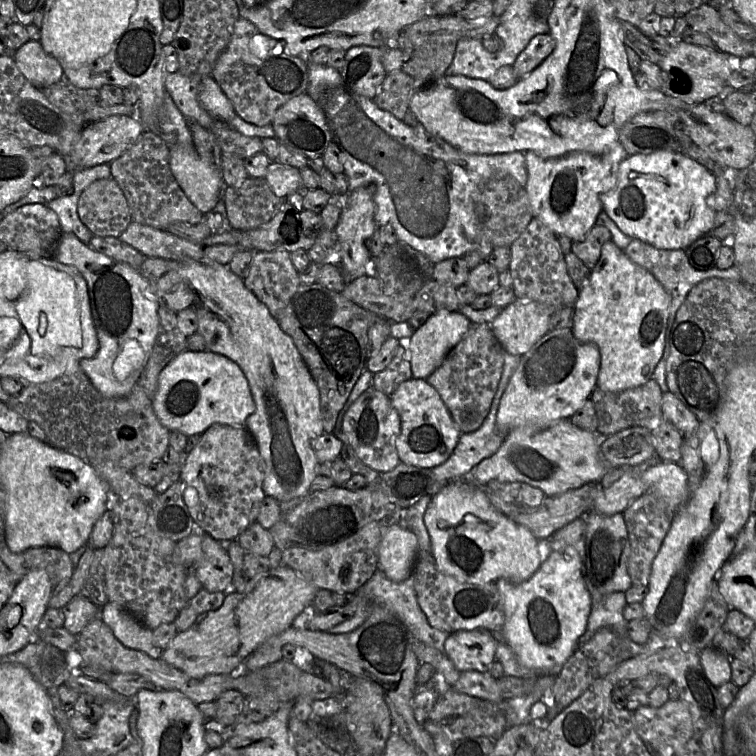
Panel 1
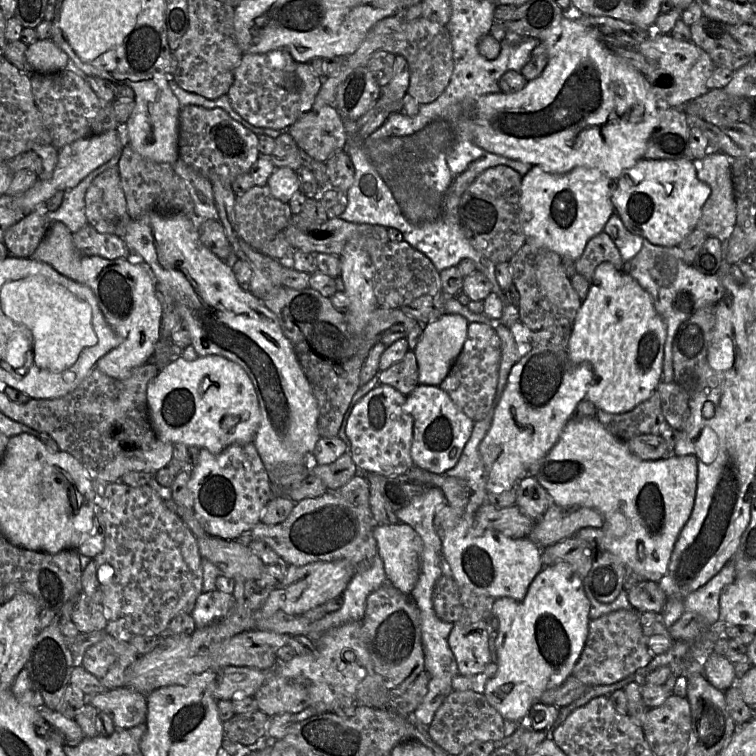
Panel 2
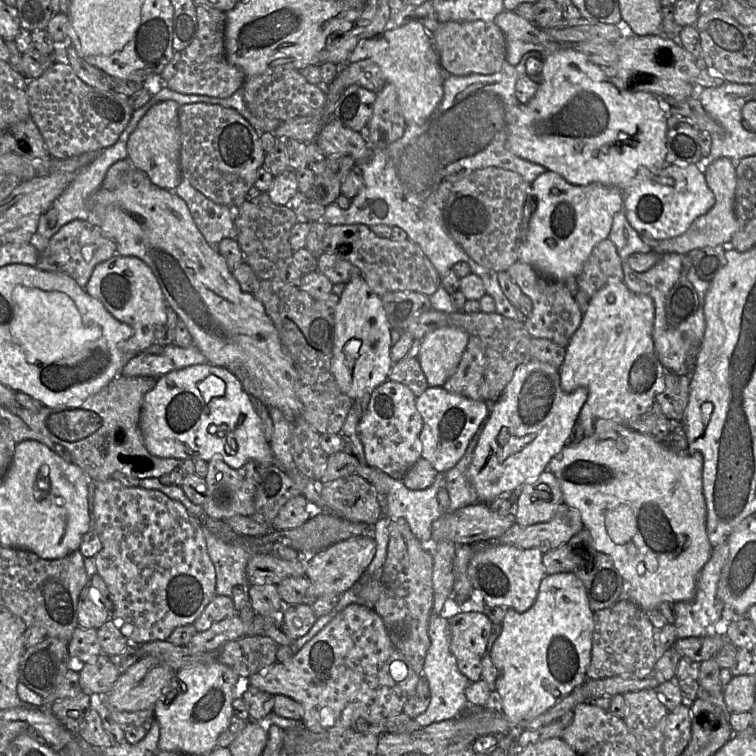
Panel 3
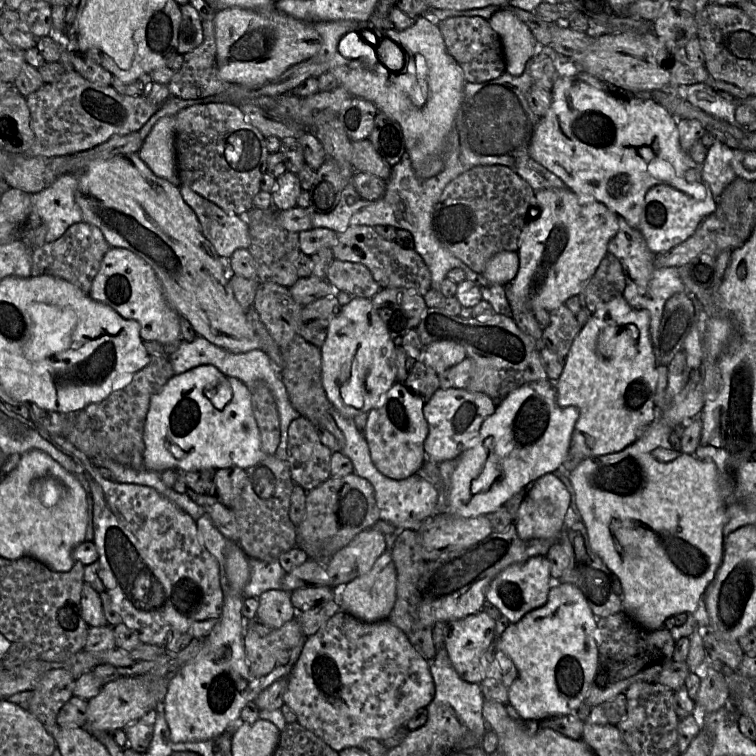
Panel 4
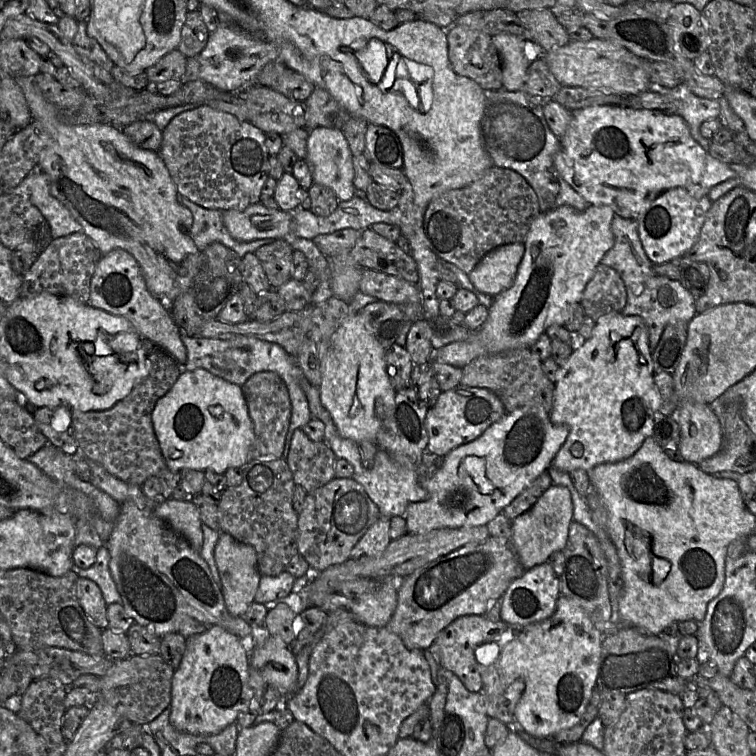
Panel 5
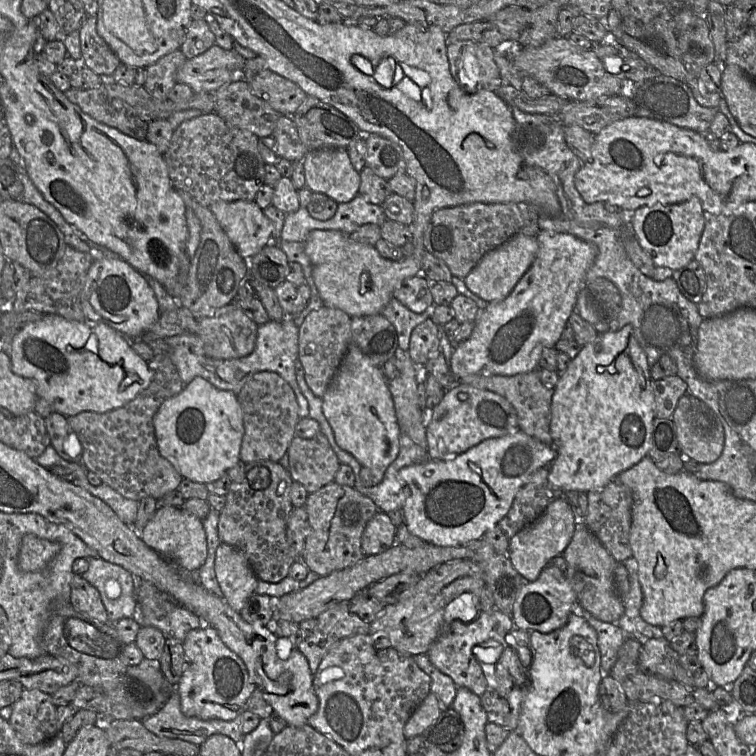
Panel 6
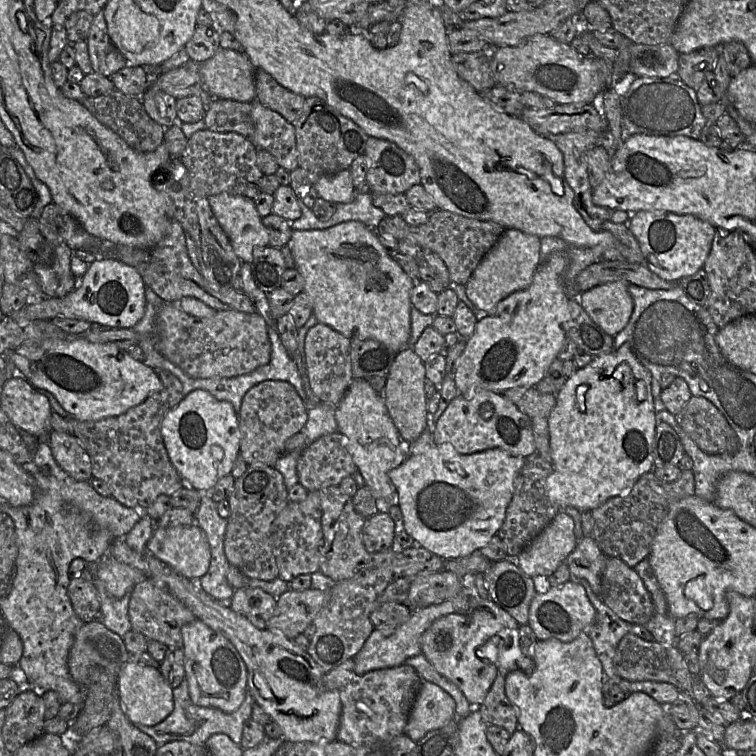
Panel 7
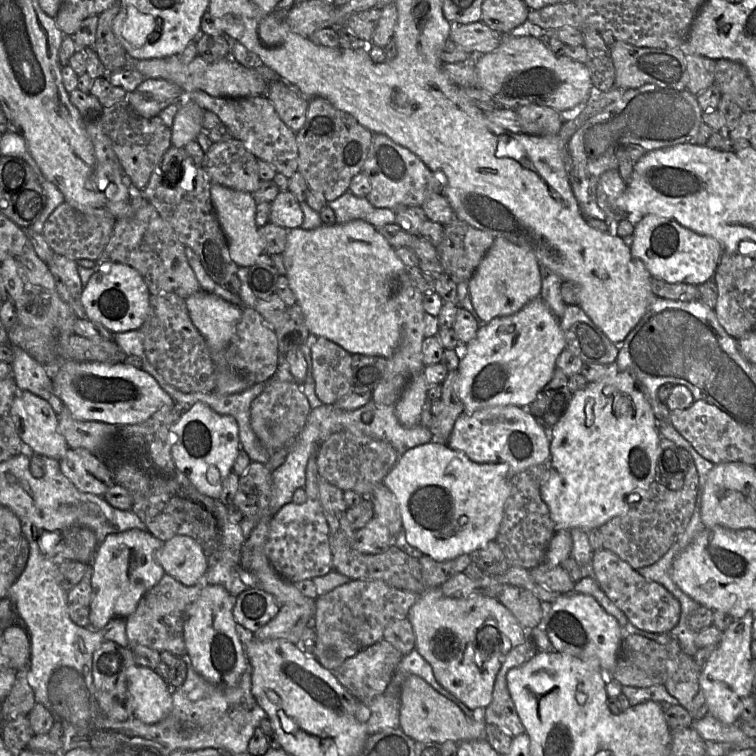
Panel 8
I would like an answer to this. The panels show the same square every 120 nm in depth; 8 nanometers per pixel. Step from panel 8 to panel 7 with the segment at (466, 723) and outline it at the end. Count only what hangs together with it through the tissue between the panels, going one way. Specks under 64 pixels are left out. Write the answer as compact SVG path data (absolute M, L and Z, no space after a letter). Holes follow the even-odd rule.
M422 681L404 734L417 743L428 732L456 719L455 708L455 701L448 693L433 683Z

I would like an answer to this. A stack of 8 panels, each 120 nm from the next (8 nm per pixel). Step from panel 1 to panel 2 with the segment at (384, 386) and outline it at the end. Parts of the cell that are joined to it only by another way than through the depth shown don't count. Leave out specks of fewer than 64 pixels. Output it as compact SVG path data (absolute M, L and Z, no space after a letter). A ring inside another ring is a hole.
M408 350L399 362L384 371L379 371L378 380L380 384L390 385L407 396L419 385L418 375L415 353Z

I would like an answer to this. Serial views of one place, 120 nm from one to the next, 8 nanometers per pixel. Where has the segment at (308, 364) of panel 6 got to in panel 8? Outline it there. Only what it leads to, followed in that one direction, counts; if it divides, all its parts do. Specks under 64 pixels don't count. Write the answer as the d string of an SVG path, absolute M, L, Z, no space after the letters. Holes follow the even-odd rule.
M317 337L311 348L315 393L323 405L333 405L353 387L351 355L324 337Z

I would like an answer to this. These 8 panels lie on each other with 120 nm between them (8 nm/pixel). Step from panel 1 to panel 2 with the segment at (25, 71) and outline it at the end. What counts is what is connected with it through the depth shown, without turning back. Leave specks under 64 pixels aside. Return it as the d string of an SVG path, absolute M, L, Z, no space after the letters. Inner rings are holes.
M51 39L28 45L26 58L32 73L54 73L71 67L69 56Z

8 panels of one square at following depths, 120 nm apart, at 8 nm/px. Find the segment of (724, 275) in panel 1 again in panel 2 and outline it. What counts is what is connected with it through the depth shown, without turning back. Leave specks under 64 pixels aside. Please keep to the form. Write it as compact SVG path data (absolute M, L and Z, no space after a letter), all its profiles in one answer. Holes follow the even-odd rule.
M613 214L604 230L615 243L622 259L623 271L633 277L640 286L652 297L654 308L663 319L666 326L662 381L673 381L673 341L679 326L692 315L675 308L675 298L683 290L691 292L694 299L694 311L707 305L717 304L725 294L725 288L718 275L705 275L693 265L688 265L682 258L682 251L678 246L665 247L652 244L647 239L630 232L617 214Z

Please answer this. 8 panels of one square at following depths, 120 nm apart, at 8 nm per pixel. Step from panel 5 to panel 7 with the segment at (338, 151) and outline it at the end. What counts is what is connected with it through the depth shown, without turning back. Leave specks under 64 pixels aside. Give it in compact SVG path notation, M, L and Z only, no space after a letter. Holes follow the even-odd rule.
M350 168L321 176L312 187L320 198L334 204L350 203L358 192L353 184Z

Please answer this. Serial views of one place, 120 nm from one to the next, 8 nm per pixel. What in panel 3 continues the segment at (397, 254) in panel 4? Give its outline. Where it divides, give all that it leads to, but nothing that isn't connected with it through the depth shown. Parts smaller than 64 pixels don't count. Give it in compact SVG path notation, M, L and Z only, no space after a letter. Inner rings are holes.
M364 224L329 225L323 237L323 254L334 255L359 268L361 276L367 282L371 290L378 296L390 292L402 291L419 292L429 297L441 286L440 276L432 263L416 244L410 240L394 241L392 239L380 238L370 227Z

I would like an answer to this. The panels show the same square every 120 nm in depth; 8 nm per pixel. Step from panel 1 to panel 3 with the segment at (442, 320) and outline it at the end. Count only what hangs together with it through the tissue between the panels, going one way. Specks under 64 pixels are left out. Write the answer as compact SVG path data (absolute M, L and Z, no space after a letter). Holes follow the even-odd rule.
M454 326L441 327L421 340L417 359L430 387L443 387L452 376L468 340L469 335Z

